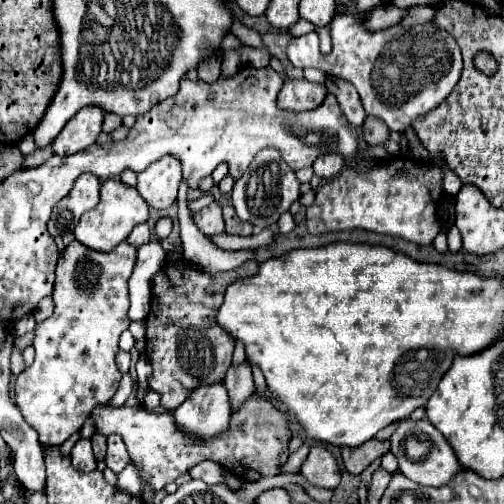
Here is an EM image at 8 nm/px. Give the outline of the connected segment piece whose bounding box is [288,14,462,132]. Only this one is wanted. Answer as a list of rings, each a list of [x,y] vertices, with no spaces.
[[[338,14],[330,22],[330,30],[332,30],[332,52],[330,54],[322,54],[318,50],[318,34],[316,30],[312,30],[300,38],[290,40],[288,44],[290,62],[298,68],[310,68],[310,66],[320,68],[326,76],[338,76],[338,78],[352,82],[360,94],[366,114],[384,120],[388,128],[394,132],[404,132],[416,116],[428,114],[432,108],[436,108],[460,80],[460,74],[462,74],[460,46],[456,38],[452,38],[452,34],[448,34],[446,30],[440,30],[434,22],[414,24],[414,26],[404,26],[402,22],[398,22],[388,28],[370,32],[366,30],[363,21],[354,19],[354,16],[350,14]]]

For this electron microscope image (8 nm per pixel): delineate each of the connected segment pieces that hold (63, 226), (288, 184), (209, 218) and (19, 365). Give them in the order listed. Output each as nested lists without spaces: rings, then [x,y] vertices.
[[[90,172],[80,174],[70,194],[54,206],[48,222],[48,232],[52,236],[62,236],[64,232],[72,232],[80,216],[92,210],[98,202],[100,202],[100,178]]]
[[[264,148],[260,154],[256,154],[254,162],[248,166],[246,174],[234,182],[232,188],[232,206],[240,220],[250,222],[258,228],[266,228],[278,222],[280,214],[290,208],[294,200],[300,196],[300,182],[296,180],[296,174],[290,170],[290,166],[280,158],[278,150]]]
[[[212,202],[210,206],[196,212],[194,222],[200,228],[200,232],[206,234],[206,236],[224,232],[224,218],[222,218],[222,208],[220,208],[218,202]]]
[[[14,348],[14,350],[12,350],[10,364],[12,364],[12,374],[14,374],[14,376],[18,376],[18,374],[20,374],[20,372],[26,368],[24,358],[22,358],[22,350],[18,350],[18,348]]]

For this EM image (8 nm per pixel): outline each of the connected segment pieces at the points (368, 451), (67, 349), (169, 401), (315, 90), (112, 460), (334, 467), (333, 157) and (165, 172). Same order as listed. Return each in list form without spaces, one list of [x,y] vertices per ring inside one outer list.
[[[368,440],[358,448],[342,448],[342,460],[344,466],[350,474],[360,474],[362,470],[366,470],[376,458],[382,458],[386,452],[390,450],[390,442],[384,440]]]
[[[72,240],[62,252],[56,266],[54,282],[54,314],[36,326],[36,358],[16,380],[16,406],[28,422],[36,428],[42,442],[66,442],[76,430],[82,428],[94,406],[108,402],[118,390],[122,378],[116,368],[118,338],[130,326],[128,322],[128,278],[136,264],[136,246],[130,242],[118,244],[110,252],[96,252]]]
[[[180,260],[172,264],[166,262],[160,268],[160,274],[152,278],[152,306],[146,316],[144,356],[152,364],[150,388],[160,394],[162,408],[176,410],[176,406],[180,406],[196,386],[224,380],[224,374],[232,364],[236,340],[216,326],[216,314],[224,302],[226,286],[250,278],[256,270],[258,262],[250,260],[236,270],[210,274]]]
[[[306,78],[286,80],[284,88],[278,94],[278,106],[282,110],[294,110],[294,112],[314,110],[324,102],[326,94],[328,90],[324,84],[308,82]]]
[[[110,436],[108,452],[106,452],[106,466],[118,474],[120,470],[124,470],[124,466],[128,466],[128,462],[130,462],[130,456],[124,446],[124,440],[120,436]]]
[[[324,446],[310,448],[310,454],[304,460],[300,472],[308,482],[312,482],[314,486],[320,486],[320,488],[334,490],[340,482],[338,462],[336,462],[336,458],[332,458],[332,452],[326,450]]]
[[[324,154],[324,156],[316,158],[314,174],[318,174],[324,180],[330,180],[342,172],[344,164],[346,164],[346,160],[340,158],[340,154]]]
[[[164,156],[138,174],[136,190],[156,210],[170,208],[178,196],[182,166],[174,156]]]

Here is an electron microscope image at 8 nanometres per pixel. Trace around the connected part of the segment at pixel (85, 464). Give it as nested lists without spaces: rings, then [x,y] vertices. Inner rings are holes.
[[[90,438],[78,440],[70,454],[72,454],[72,466],[74,466],[76,470],[82,470],[82,472],[96,470],[96,458],[94,458],[94,452],[92,452],[92,442],[90,442]]]

